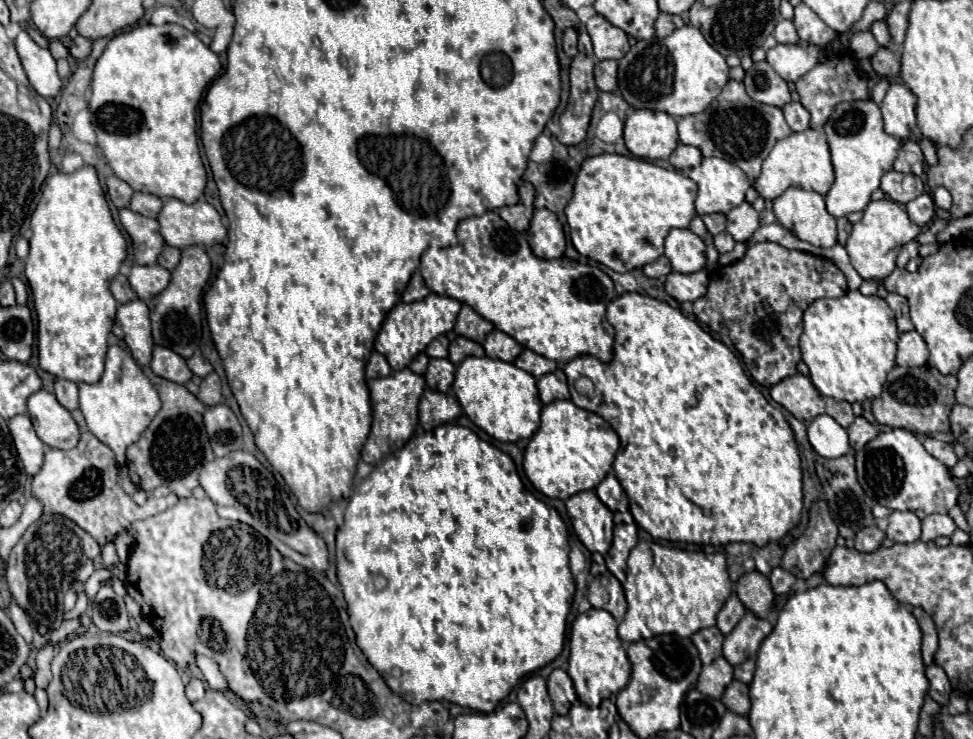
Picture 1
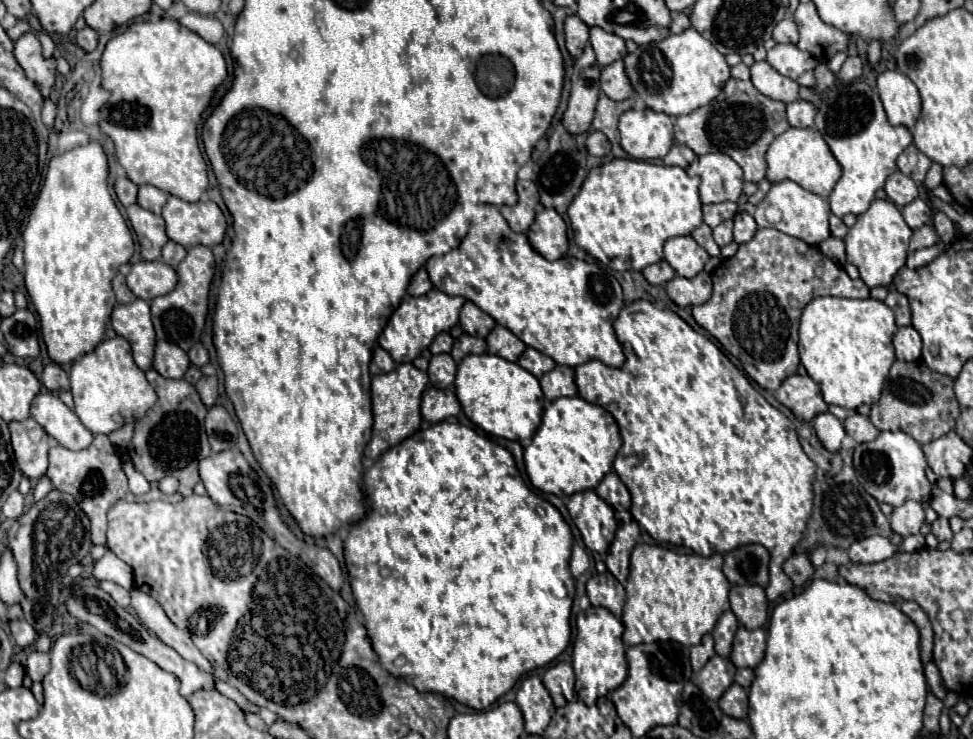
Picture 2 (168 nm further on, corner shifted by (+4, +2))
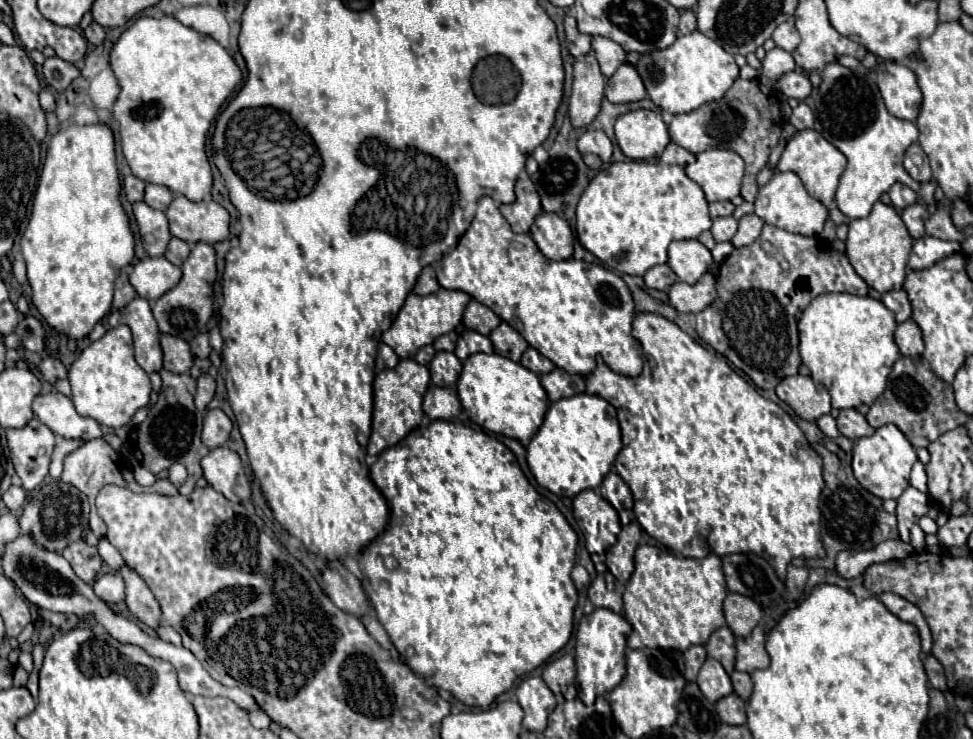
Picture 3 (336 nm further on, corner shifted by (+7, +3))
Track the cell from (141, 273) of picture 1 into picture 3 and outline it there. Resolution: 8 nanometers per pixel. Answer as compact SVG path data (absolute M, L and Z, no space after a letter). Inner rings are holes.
M165 256L143 258L133 266L129 282L145 300L161 298L169 288L181 280L181 268L171 264Z

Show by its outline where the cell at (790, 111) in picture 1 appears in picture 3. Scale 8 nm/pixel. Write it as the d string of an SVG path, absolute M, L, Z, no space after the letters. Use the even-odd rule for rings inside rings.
M799 102L799 106L793 110L791 114L791 124L797 130L805 130L805 128L813 128L813 112L805 102Z

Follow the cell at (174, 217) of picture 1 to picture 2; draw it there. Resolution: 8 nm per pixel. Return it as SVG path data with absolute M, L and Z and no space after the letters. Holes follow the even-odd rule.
M170 195L162 209L162 219L166 221L168 239L184 247L214 247L224 239L226 217L212 201L188 203Z

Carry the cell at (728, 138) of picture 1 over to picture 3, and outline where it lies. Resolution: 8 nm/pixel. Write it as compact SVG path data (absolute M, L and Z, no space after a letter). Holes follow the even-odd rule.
M737 80L737 86L719 102L703 104L701 108L689 114L675 114L669 124L669 136L675 144L683 146L685 150L693 154L699 154L711 148L735 150L745 160L745 166L747 166L743 186L741 186L741 196L747 202L753 202L759 190L757 174L767 164L769 152L781 136L781 116L777 108L777 98L773 96L767 84L761 84L761 82L753 84L753 82ZM753 86L755 86L755 92L751 90ZM749 98L755 98L755 104Z

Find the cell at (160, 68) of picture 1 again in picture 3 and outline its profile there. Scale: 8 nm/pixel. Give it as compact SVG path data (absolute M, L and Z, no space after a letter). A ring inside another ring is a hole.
M141 16L131 28L121 34L117 44L113 46L111 68L121 86L113 116L119 120L121 148L133 174L145 182L167 186L173 194L183 194L191 201L204 200L213 186L211 164L205 152L207 132L223 102L243 80L235 60L211 36L199 34L197 30L183 26L175 16Z

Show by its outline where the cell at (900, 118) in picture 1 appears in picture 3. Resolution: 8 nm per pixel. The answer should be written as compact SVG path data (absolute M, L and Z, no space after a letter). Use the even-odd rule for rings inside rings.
M883 60L877 64L877 84L887 110L897 118L915 122L921 110L921 88L915 72L905 64Z

